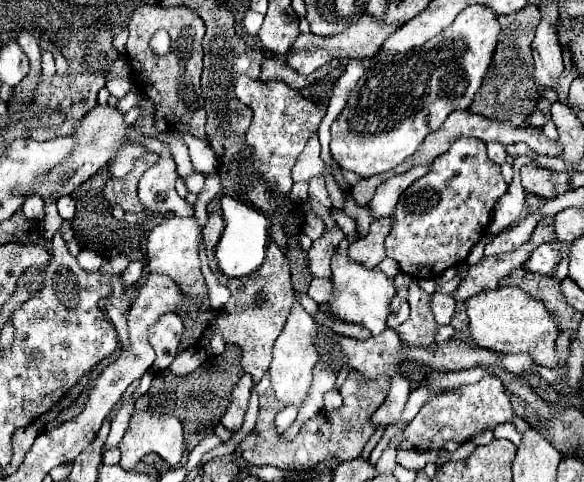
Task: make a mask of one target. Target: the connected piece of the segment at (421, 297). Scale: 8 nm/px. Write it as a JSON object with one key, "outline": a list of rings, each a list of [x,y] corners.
{"outline":[[[418,282],[410,286],[410,318],[396,328],[400,340],[410,348],[430,348],[434,344],[434,330],[436,321],[430,312],[430,294],[426,294]]]}

